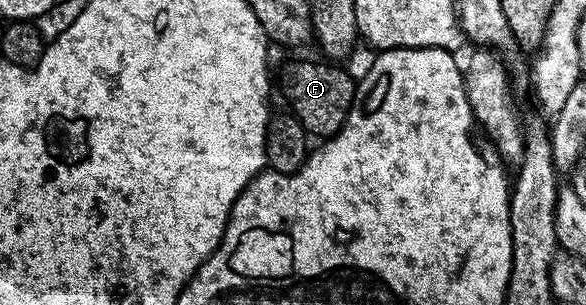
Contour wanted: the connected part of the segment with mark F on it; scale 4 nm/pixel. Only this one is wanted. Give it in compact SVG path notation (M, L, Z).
M298 60L286 68L282 76L282 88L286 91L289 111L302 121L307 137L319 136L325 142L344 126L348 110L354 105L355 77L350 77L342 66L333 66L328 62L313 64L310 60Z

